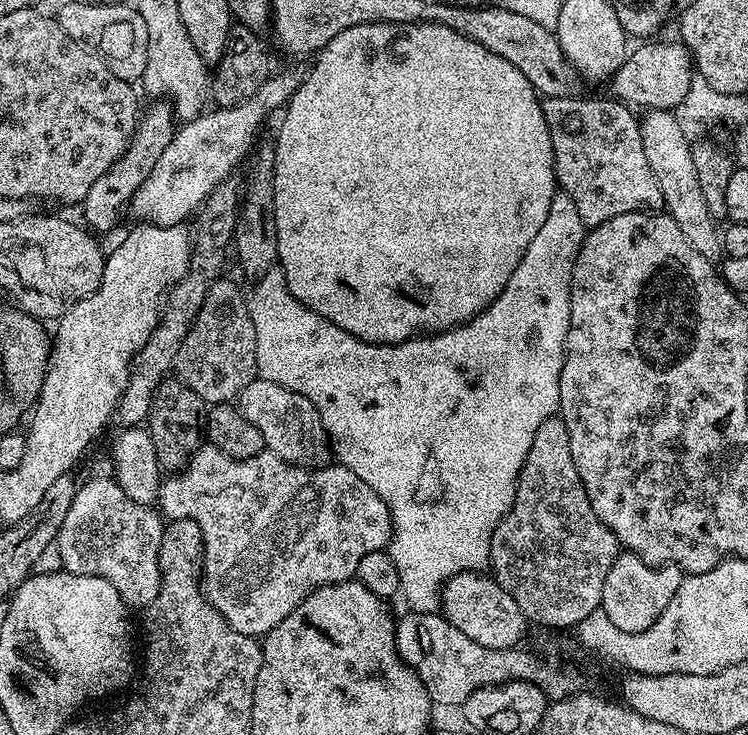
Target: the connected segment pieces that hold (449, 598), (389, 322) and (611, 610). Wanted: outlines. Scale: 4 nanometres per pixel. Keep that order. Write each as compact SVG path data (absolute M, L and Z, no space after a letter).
M483 571L478 572L459 572L454 578L450 578L444 584L444 590L440 594L439 611L445 620L450 622L450 626L458 626L466 638L478 642L478 646L490 646L490 650L506 650L515 648L521 643L520 639L527 634L530 629L530 621L527 614L506 594L506 590L491 574L485 574Z
M374 22L362 26L350 26L350 30L342 30L338 38L330 38L325 48L315 53L310 67L307 69L307 76L301 84L301 88L289 98L286 107L283 109L284 121L280 124L280 133L274 139L276 149L276 161L274 162L274 222L278 226L278 254L276 259L278 266L284 271L286 286L302 306L322 314L334 326L354 334L354 338L365 340L371 344L400 344L403 340L411 340L412 337L421 334L443 332L445 328L454 328L457 324L466 324L475 318L482 310L502 294L506 282L510 282L510 274L518 270L518 262L526 254L530 242L534 242L534 234L546 222L546 213L550 210L550 202L554 202L558 191L556 182L556 163L554 162L554 146L550 142L550 130L546 126L546 118L542 114L540 105L541 97L538 95L535 86L506 58L498 54L492 54L486 50L486 46L480 46L470 38L458 34L458 30L450 30L445 24L391 24L390 22Z
M621 551L614 566L610 566L610 574L606 574L606 582L602 582L602 598L600 608L623 632L641 632L646 630L670 606L674 594L678 594L678 586L682 586L685 573L673 564L647 564L642 562L633 552Z

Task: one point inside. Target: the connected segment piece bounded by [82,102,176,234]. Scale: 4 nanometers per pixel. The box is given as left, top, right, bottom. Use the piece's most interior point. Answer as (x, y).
(155, 129)

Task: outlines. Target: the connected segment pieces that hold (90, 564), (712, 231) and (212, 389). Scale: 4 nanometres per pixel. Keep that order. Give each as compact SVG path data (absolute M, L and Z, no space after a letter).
M94 478L77 489L70 513L60 528L56 545L59 548L63 571L106 578L119 592L127 607L142 610L157 597L160 592L160 567L158 553L161 549L164 520L154 511L153 507L134 502L115 482L115 479Z
M649 109L639 121L642 148L649 160L650 170L658 181L659 189L662 190L665 211L674 218L686 240L708 261L717 263L722 256L720 232L714 226L716 220L710 214L698 186L692 164L692 144L686 136L683 121L669 109Z
M221 278L206 290L202 310L198 310L176 355L174 372L209 405L235 401L241 390L257 379L254 322L250 318L245 293L244 296L240 293L234 281Z

